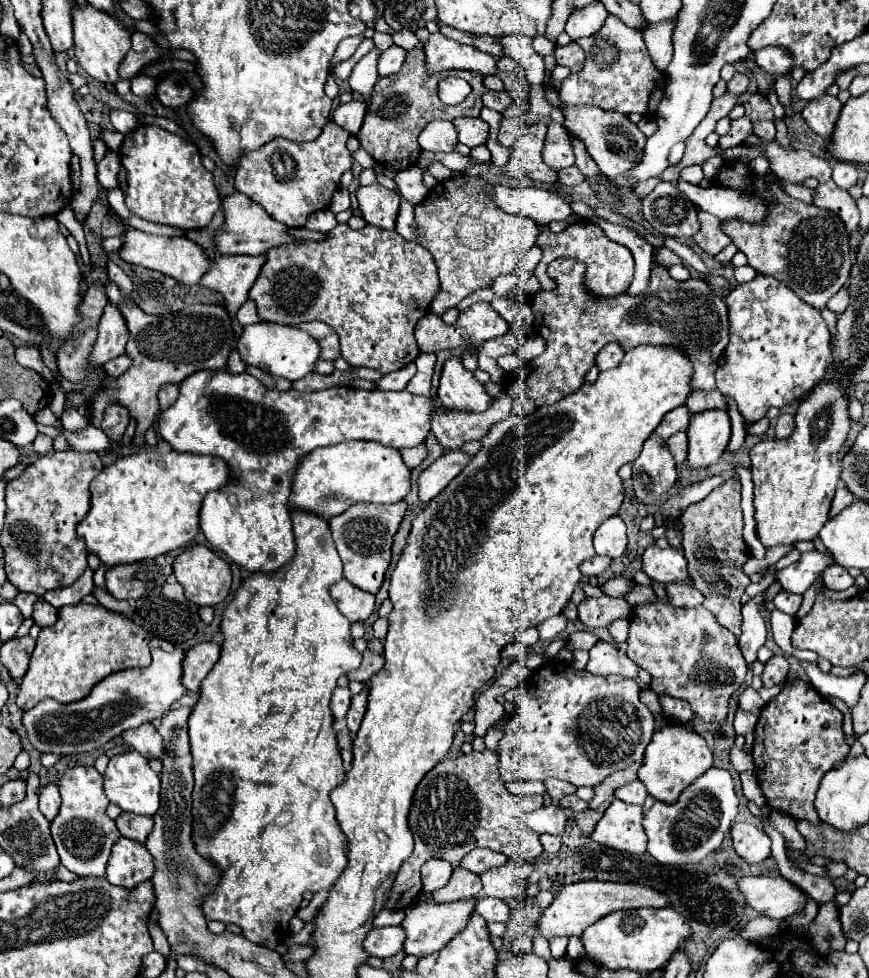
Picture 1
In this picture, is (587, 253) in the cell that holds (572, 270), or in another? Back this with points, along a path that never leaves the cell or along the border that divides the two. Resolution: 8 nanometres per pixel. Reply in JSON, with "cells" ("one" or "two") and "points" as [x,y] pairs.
{"cells":"two","points":[[557,259],[572,258],[577,259],[578,261],[582,261],[582,263],[585,263],[587,265],[586,274],[584,277],[584,283],[586,285]]}

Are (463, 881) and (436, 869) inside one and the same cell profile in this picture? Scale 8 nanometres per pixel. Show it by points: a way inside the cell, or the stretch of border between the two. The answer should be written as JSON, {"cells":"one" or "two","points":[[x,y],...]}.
{"cells":"two","points":[[432,893],[448,884],[452,876],[453,866]]}

